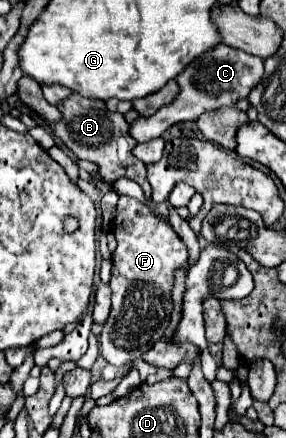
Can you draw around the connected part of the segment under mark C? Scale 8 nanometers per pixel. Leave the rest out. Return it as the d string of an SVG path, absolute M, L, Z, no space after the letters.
M218 43L216 47L212 47L212 51L206 51L204 55L192 59L192 63L188 63L188 67L184 67L184 71L176 77L180 85L180 93L176 95L176 99L160 107L154 115L138 117L136 121L132 121L130 135L138 143L144 143L144 141L160 137L170 125L196 121L206 111L214 111L224 105L236 105L240 99L246 99L250 95L254 85L262 79L262 73L264 73L264 65L260 57L254 57L254 55L248 55L246 51Z

